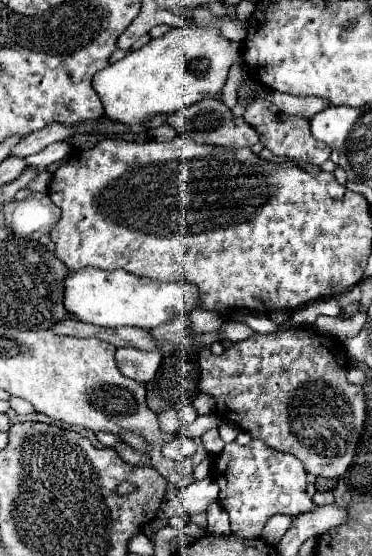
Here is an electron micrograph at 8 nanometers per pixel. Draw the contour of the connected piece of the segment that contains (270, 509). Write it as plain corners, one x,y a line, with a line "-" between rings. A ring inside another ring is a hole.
250,440
240,446
230,442
216,456
212,476
220,484
218,502
230,516
232,534
240,538
260,538
264,524
272,514
302,514
314,508
314,502
306,494
307,473
298,458
286,452
270,450
264,442

